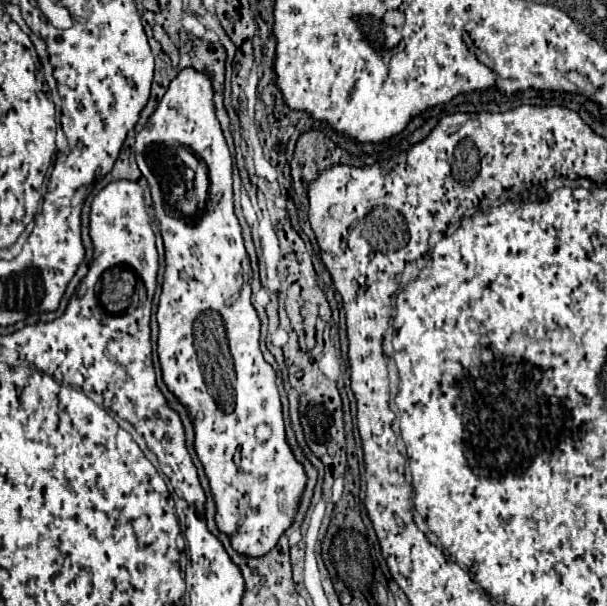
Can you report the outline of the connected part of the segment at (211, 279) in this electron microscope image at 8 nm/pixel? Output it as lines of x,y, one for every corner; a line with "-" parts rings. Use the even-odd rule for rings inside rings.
185,68
177,74
145,128
137,134
135,154
139,170
143,172
151,188
167,264
157,310
157,354
161,362
163,382
179,400
179,404
187,408
193,422
195,452
205,468
217,506
217,528
229,536
235,552
249,558
261,558
277,546
283,532
293,524
307,484
307,476
285,438
275,370
263,360
263,354
259,350
261,322
249,300
251,266
243,246
239,222
233,214
231,154
225,144
219,120
215,118
213,88
207,74
199,74
193,68
-
243,494
249,494
249,510
245,514
245,522
241,522
237,510
239,498

